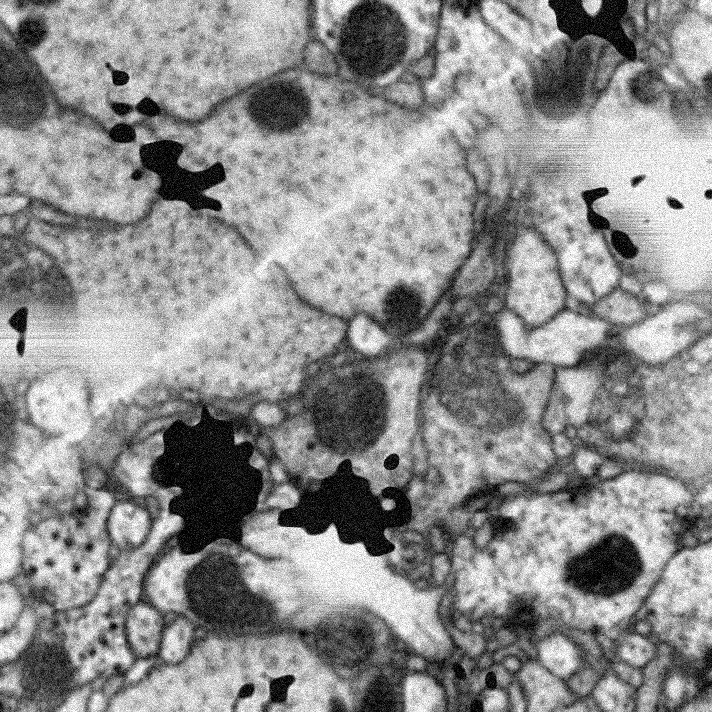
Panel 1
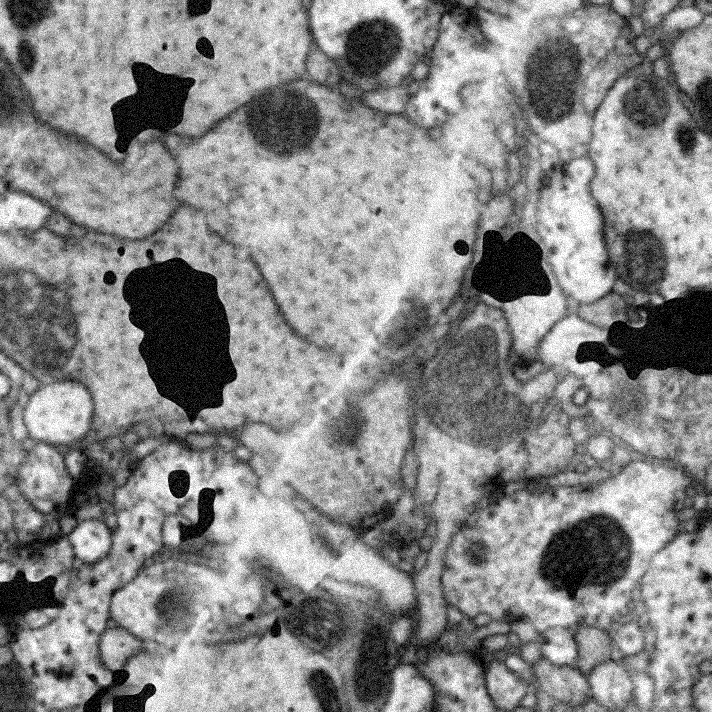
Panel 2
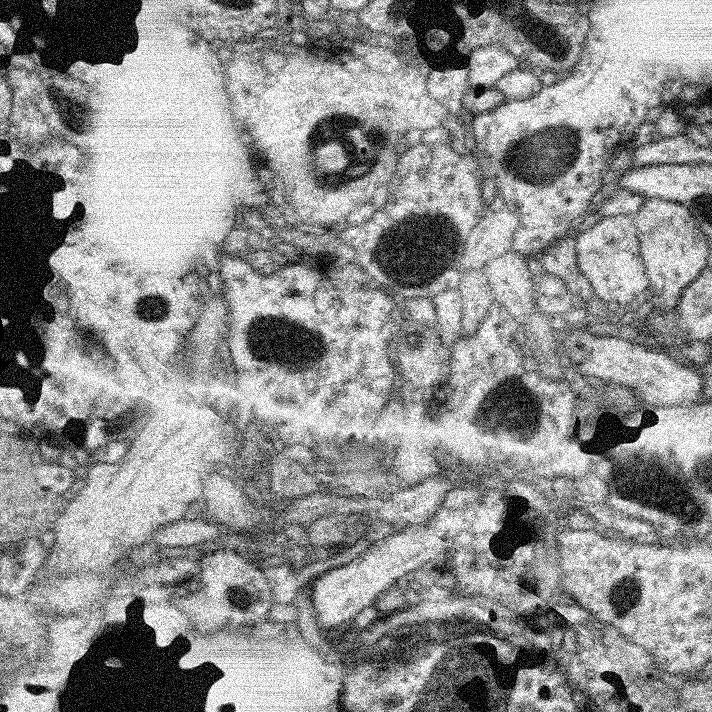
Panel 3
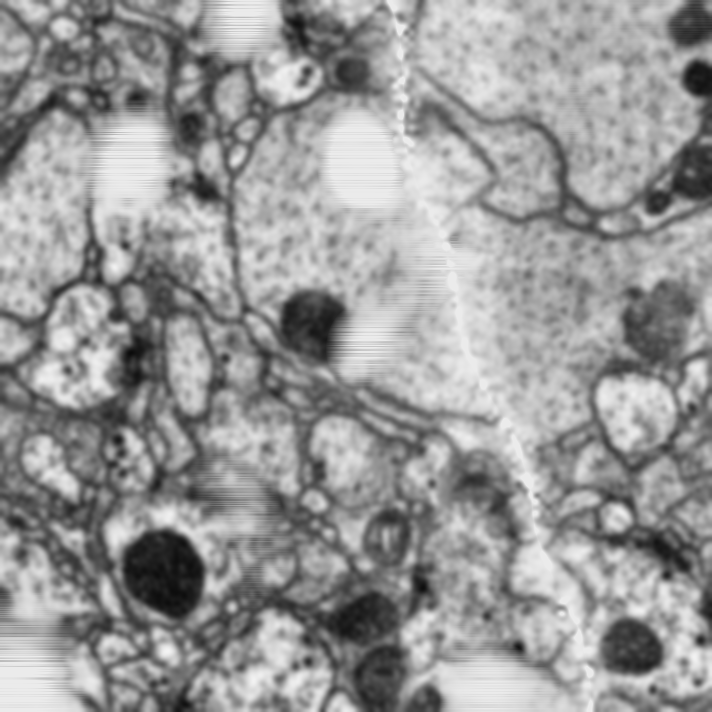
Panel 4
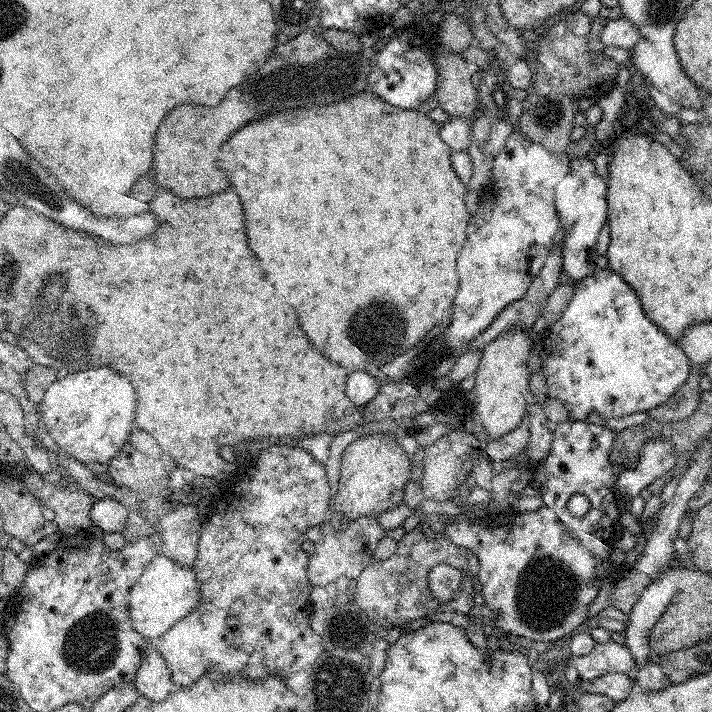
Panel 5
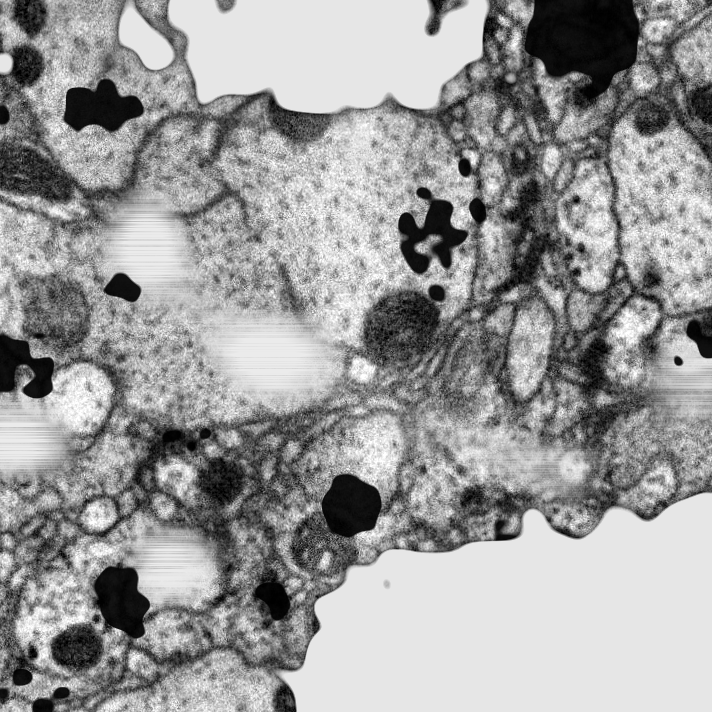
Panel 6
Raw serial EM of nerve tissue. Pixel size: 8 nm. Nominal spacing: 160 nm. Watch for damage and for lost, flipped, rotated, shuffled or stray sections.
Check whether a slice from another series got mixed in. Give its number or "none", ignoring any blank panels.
3

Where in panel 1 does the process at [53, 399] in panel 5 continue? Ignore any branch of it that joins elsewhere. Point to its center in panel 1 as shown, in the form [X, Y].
[55, 402]

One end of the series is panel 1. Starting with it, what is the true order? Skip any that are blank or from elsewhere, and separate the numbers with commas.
1, 2, 6, 4, 5

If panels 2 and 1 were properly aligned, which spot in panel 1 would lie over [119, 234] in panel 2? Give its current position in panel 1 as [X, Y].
[115, 221]

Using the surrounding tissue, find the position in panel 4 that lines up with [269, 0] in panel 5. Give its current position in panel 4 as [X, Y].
[431, 16]

